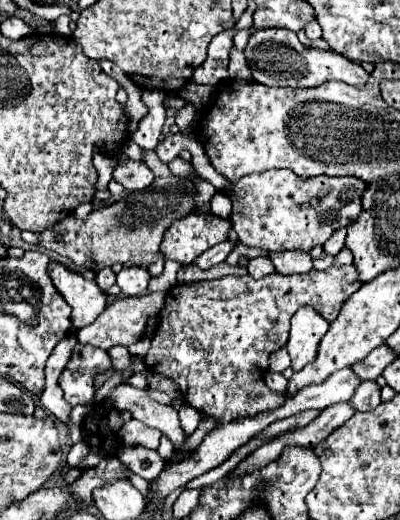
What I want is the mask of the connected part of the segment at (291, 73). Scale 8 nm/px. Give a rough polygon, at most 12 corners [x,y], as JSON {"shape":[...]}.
{"shape":[[289,29],[253,33],[245,57],[271,87],[361,87],[359,63],[307,47]]}

